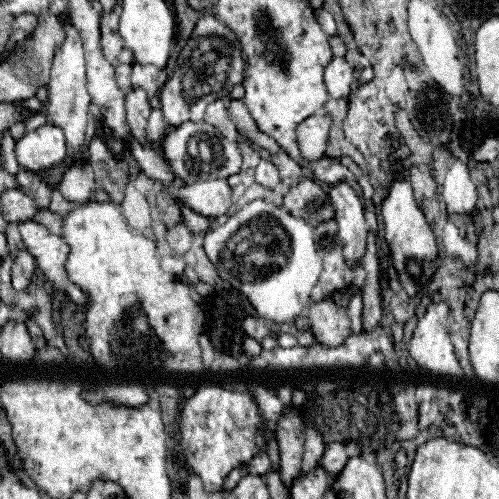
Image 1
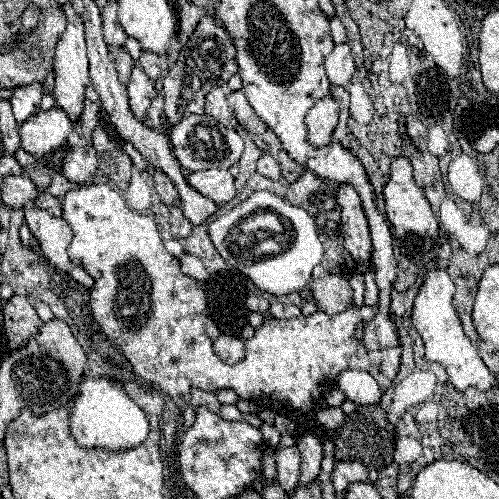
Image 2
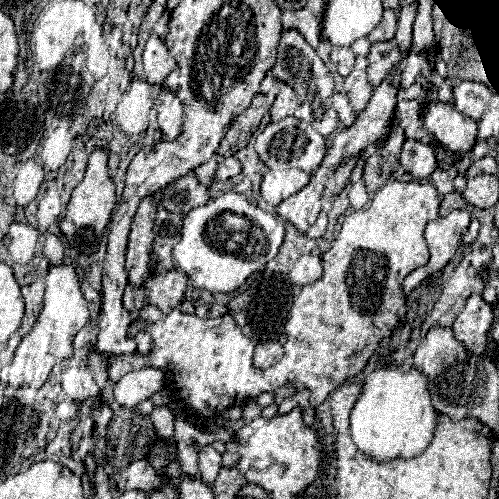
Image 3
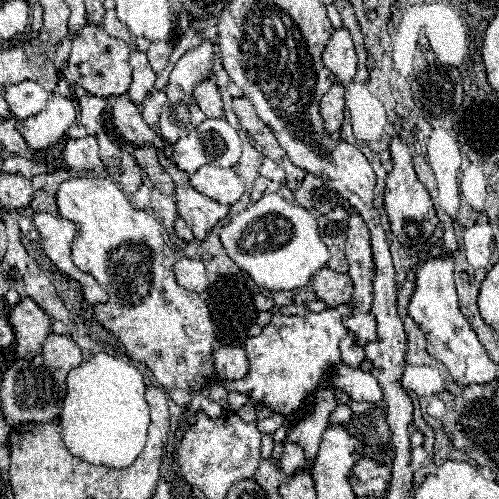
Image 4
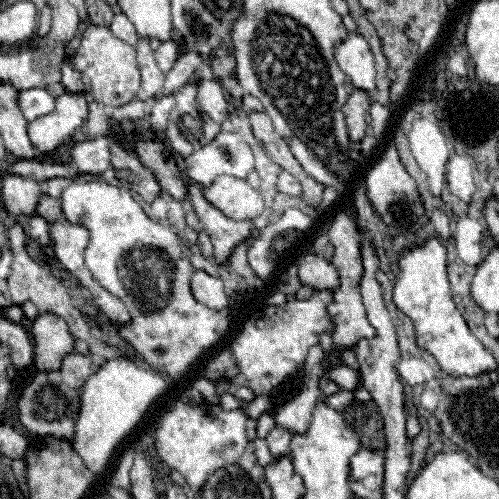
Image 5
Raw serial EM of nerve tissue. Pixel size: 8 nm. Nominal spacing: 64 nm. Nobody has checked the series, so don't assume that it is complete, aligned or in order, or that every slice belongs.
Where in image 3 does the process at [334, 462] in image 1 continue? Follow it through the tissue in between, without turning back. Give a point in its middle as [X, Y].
[139, 476]

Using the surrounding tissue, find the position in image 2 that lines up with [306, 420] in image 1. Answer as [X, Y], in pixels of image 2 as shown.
[304, 446]

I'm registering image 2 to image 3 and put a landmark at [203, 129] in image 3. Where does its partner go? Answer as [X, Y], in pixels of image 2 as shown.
[295, 129]

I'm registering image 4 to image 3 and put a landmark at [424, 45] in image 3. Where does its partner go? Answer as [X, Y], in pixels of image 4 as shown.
[74, 45]

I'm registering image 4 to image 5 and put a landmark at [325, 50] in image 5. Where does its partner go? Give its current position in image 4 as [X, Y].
[310, 39]

